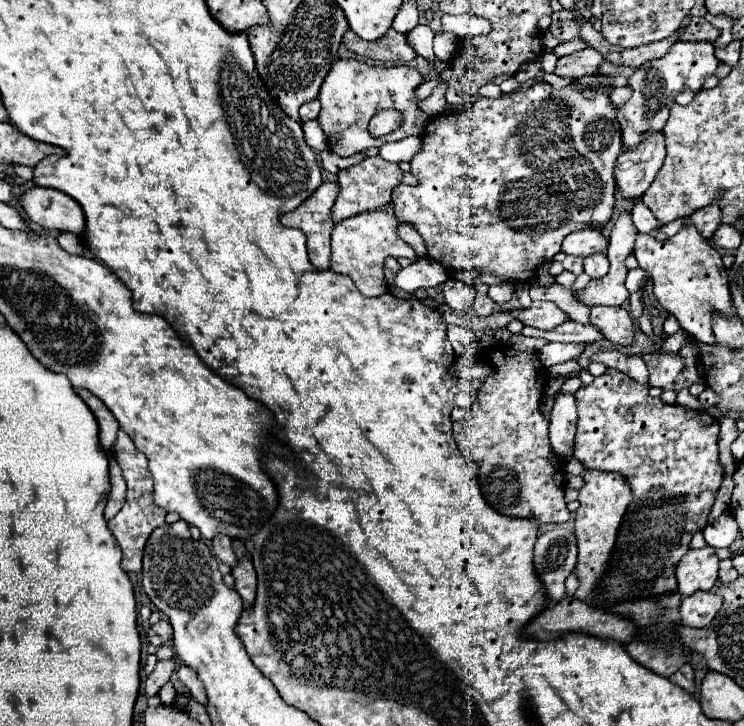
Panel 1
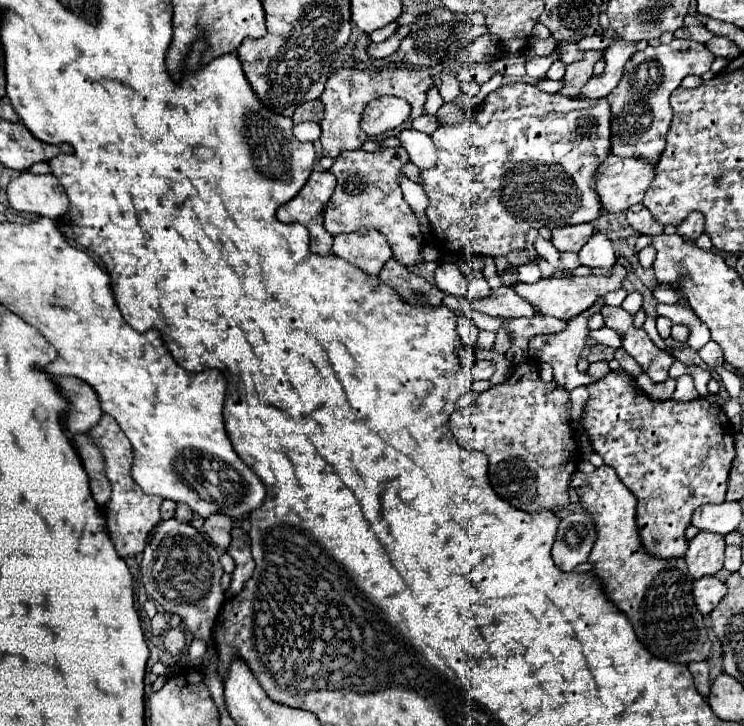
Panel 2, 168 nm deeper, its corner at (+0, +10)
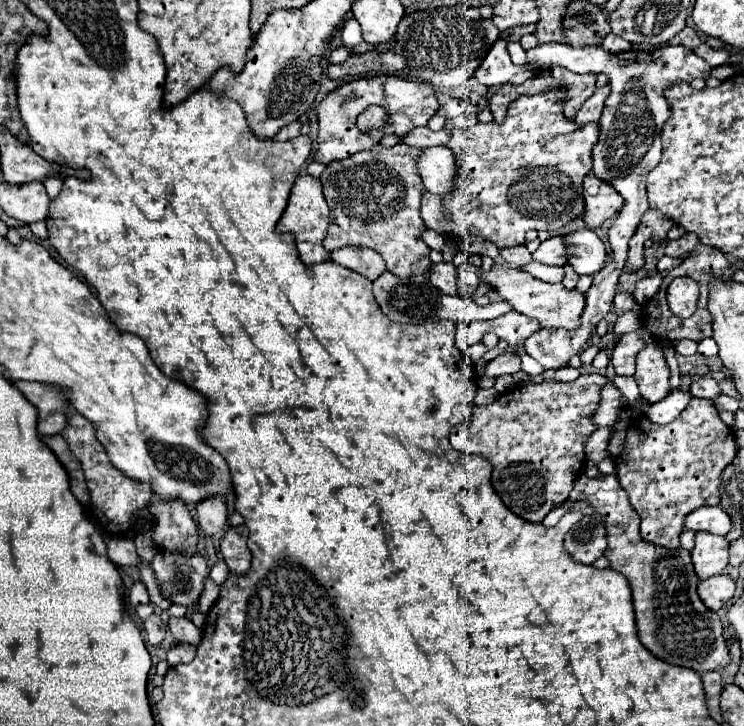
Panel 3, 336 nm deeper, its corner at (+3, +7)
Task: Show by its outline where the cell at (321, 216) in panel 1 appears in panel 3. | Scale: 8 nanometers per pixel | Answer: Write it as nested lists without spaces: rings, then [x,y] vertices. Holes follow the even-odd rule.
[[[299,175],[293,181],[287,209],[285,209],[283,217],[279,219],[275,231],[277,233],[291,233],[291,235],[295,235],[295,243],[297,243],[301,261],[305,265],[315,265],[315,263],[321,263],[321,261],[329,259],[329,253],[323,247],[323,239],[327,235],[327,227],[329,227],[329,205],[327,205],[327,201],[323,197],[321,181],[311,177],[311,175]]]

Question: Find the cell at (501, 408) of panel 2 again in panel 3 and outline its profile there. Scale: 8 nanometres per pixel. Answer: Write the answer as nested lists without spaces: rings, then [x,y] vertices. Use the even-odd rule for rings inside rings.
[[[581,375],[571,383],[543,381],[539,385],[521,385],[521,389],[503,393],[497,401],[485,407],[475,407],[469,423],[451,431],[451,445],[461,453],[473,453],[493,465],[493,487],[501,501],[519,517],[531,523],[541,523],[545,515],[561,505],[579,477],[585,461],[585,441],[597,429],[591,417],[601,401],[601,389],[607,385],[603,375]]]

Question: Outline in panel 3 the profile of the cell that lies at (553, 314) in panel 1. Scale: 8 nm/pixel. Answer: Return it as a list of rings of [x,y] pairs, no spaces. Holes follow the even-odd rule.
[[[385,271],[379,279],[373,281],[373,295],[381,307],[381,311],[385,311],[385,315],[391,321],[397,323],[425,323],[425,321],[433,321],[433,319],[449,319],[453,323],[461,323],[461,321],[475,321],[475,319],[495,319],[507,311],[511,311],[511,305],[505,301],[499,303],[489,303],[485,307],[479,307],[473,299],[461,297],[461,295],[443,295],[437,293],[435,287],[427,281],[417,281],[417,279],[399,279],[393,273]]]

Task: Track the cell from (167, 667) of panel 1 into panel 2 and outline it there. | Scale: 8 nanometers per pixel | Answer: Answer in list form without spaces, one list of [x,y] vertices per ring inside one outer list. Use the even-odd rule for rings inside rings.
[[[172,628],[164,636],[164,652],[170,656],[180,656],[186,648],[186,634],[180,628]]]

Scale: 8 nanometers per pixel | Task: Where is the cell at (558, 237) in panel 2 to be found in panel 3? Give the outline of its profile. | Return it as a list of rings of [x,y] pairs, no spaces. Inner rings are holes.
[[[551,237],[539,245],[539,249],[533,253],[533,259],[545,265],[563,265],[567,261],[565,251],[567,247],[561,241],[563,237]]]

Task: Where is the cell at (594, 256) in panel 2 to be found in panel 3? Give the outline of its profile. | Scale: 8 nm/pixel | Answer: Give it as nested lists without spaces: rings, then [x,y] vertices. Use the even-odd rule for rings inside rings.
[[[581,227],[563,235],[567,245],[567,263],[577,275],[595,275],[607,261],[607,249],[603,241],[589,229]]]

